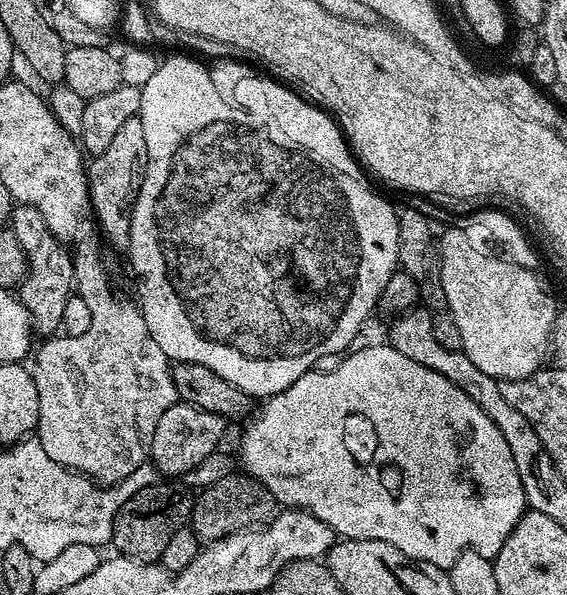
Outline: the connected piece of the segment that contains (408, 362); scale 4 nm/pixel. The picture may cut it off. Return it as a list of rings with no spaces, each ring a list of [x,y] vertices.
[[[373,342],[365,350],[348,351],[339,360],[335,370],[319,373],[314,370],[306,372],[293,386],[281,390],[275,396],[266,397],[263,412],[256,411],[246,421],[247,429],[243,432],[243,441],[237,449],[238,463],[242,471],[252,480],[263,484],[269,494],[280,505],[287,508],[301,508],[312,512],[321,522],[333,530],[336,537],[344,540],[380,540],[389,542],[401,550],[411,560],[429,562],[438,568],[451,569],[453,562],[468,550],[481,554],[481,558],[494,561],[495,556],[505,546],[505,540],[524,512],[528,511],[525,490],[521,478],[517,474],[517,466],[513,462],[513,453],[509,451],[509,442],[505,442],[505,434],[497,430],[497,422],[465,394],[445,374],[437,374],[437,370],[429,370],[429,366],[421,366],[413,362],[413,358],[405,358],[401,350],[397,350],[390,342]]]

